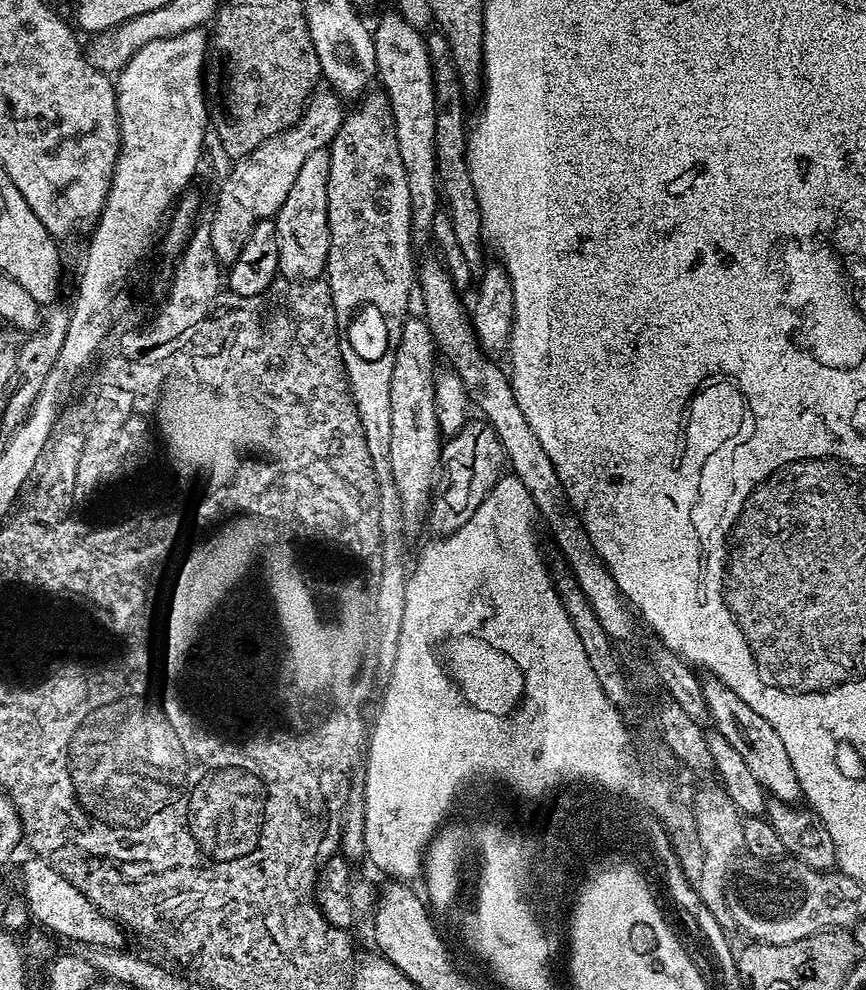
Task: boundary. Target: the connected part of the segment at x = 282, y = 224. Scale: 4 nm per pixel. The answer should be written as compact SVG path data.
M318 150L307 156L281 208L275 214L279 238L279 275L289 280L309 282L326 270L329 254L328 180L329 151Z

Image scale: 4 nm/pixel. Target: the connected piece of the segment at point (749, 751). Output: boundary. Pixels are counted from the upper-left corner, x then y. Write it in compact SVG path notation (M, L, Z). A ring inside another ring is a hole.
M708 678L701 683L701 690L708 707L708 720L715 731L720 732L739 756L746 762L750 774L758 780L764 791L782 803L795 805L801 799L802 793L798 774L794 774L794 766L790 762L790 754L786 754L786 746L782 746L782 738L778 738L778 730L758 714L751 706L746 706L730 686L720 680Z

